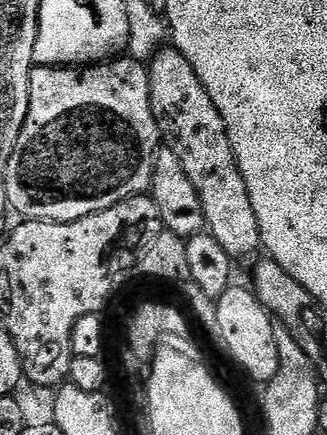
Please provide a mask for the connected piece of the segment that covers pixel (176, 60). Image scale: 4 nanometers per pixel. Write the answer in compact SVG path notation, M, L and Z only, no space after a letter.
M175 47L159 49L152 56L147 71L150 103L156 125L160 129L160 136L167 149L174 151L174 155L178 155L178 163L182 163L182 171L190 175L190 183L194 183L194 191L198 191L207 232L211 233L214 239L218 239L218 243L222 243L224 250L233 259L250 256L255 249L261 248L258 215L254 215L254 206L250 204L250 191L246 191L246 183L234 159L234 151L230 147L230 139L226 135L226 127L222 123L222 115L218 107L214 107L206 87L202 87L198 75L194 75L194 67L186 63L186 55L179 53Z

